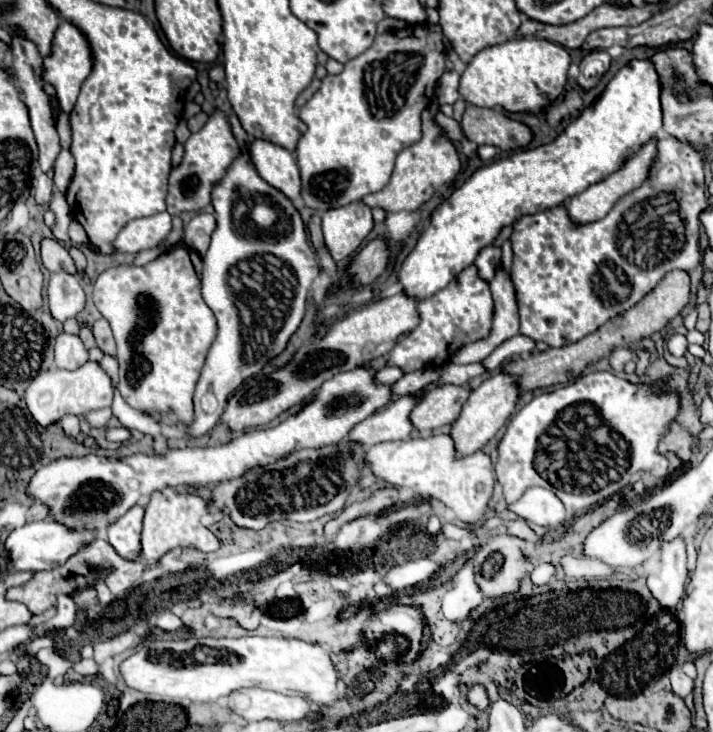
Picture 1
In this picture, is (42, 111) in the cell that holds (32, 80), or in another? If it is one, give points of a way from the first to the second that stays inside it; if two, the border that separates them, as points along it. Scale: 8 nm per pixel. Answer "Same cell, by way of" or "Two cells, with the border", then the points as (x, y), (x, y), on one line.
Same cell, by way of (36, 96)

